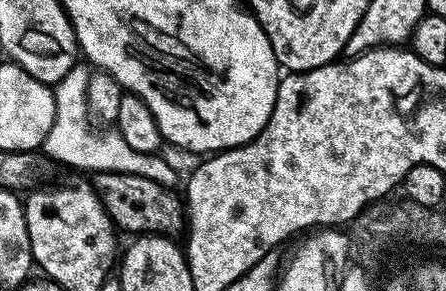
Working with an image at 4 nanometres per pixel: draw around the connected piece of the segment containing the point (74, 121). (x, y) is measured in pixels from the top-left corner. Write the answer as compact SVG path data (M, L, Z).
M78 64L63 76L53 87L55 96L55 120L51 124L51 132L47 132L43 147L44 157L54 163L62 162L73 170L89 170L88 172L119 172L120 174L134 174L147 176L147 180L155 180L161 186L176 187L177 174L167 159L161 158L160 153L144 154L135 152L129 147L127 140L119 136L116 128L105 128L102 134L93 131L94 123L89 116L89 109L85 103L87 96L87 80L91 70L88 65Z

